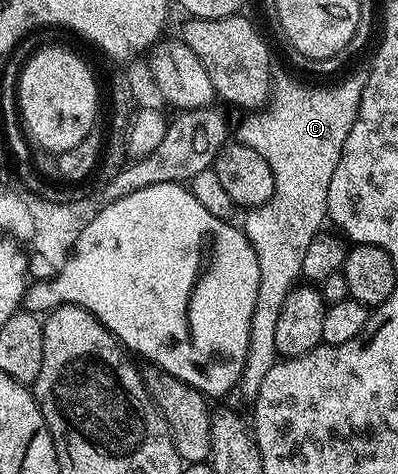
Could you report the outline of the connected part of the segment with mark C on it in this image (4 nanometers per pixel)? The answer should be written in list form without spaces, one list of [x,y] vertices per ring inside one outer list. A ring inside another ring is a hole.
[[[363,72],[331,87],[306,86],[287,74],[276,73],[271,83],[269,105],[248,113],[239,126],[238,141],[265,156],[269,168],[273,168],[275,181],[272,198],[264,206],[246,211],[245,238],[255,249],[253,257],[257,273],[257,301],[250,320],[245,368],[238,385],[247,404],[254,403],[262,380],[278,361],[274,339],[278,317],[302,273],[305,252],[309,244],[316,241],[319,225],[327,218],[329,180],[333,180],[333,168],[337,168],[337,160],[341,160],[349,128],[353,128],[353,120],[357,120],[366,83],[367,74]]]

